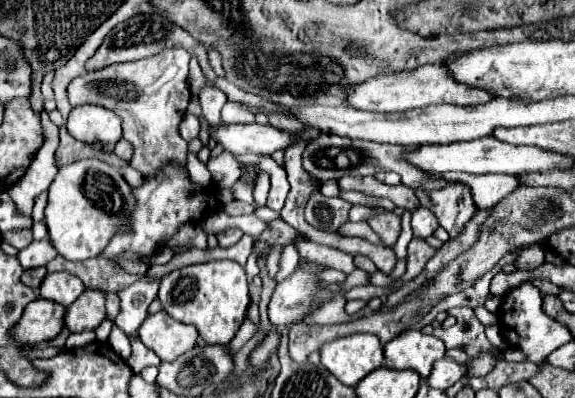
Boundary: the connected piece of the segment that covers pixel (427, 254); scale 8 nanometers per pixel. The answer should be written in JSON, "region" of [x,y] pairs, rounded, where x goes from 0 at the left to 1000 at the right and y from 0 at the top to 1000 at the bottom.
{"region":[[[715,598],[715,608],[711,608],[711,618],[708,618],[708,683],[704,683],[704,693],[701,693],[701,709],[690,714],[690,719],[701,719],[708,704],[722,698],[722,693],[736,678],[739,658],[743,658],[753,638],[757,638],[757,623],[750,623],[739,603]]]}

